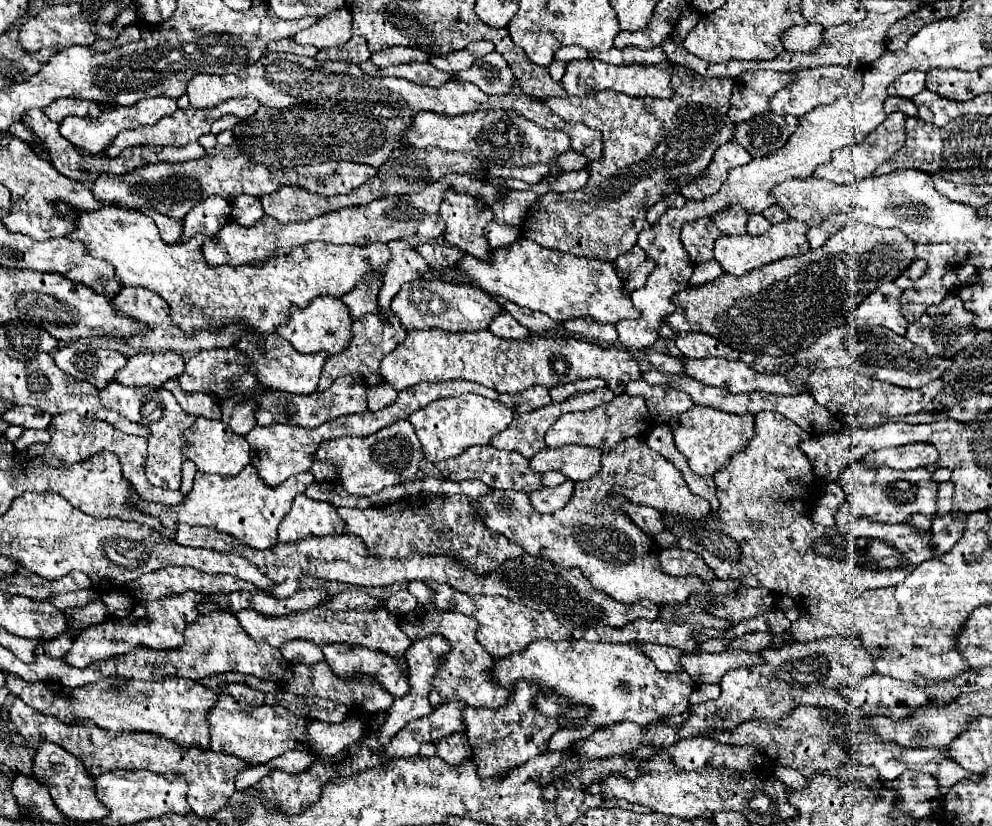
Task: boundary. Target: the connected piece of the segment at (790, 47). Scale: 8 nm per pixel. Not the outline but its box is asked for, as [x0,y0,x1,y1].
[782,25,822,51]

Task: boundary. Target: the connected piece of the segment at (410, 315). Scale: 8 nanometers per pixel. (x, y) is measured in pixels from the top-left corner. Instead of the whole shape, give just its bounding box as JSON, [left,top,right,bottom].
[392,279,502,331]

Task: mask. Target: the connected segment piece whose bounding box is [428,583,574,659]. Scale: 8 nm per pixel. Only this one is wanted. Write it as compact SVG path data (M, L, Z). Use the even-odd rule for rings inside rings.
M428 583L434 589L434 603L438 609L454 609L460 611L464 615L470 615L474 619L478 619L480 629L478 629L478 641L480 645L494 657L494 659L502 659L508 657L512 653L520 653L524 651L532 641L536 639L572 639L572 631L574 631L574 623L566 617L556 617L554 613L540 613L522 605L516 605L504 597L486 597L486 595L464 595L458 593L456 589L448 587L448 585L436 585L436 583Z

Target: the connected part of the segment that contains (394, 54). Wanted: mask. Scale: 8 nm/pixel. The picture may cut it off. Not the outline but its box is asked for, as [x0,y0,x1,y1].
[372,47,428,67]

